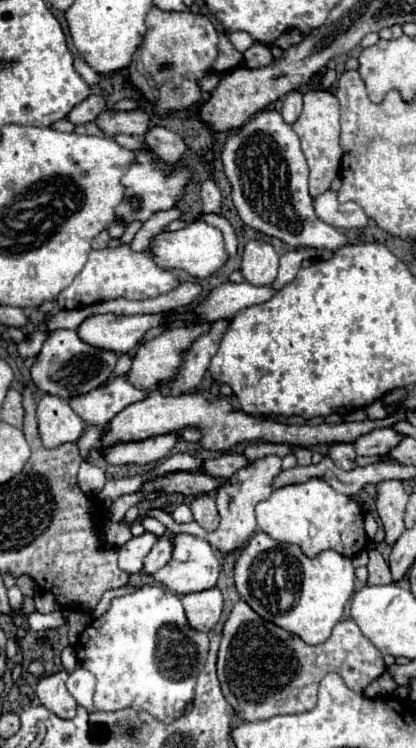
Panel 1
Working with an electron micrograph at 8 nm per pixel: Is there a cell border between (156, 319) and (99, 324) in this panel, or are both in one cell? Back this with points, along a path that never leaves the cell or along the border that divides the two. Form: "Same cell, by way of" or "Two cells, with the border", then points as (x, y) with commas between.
Same cell, by way of (103, 325)

